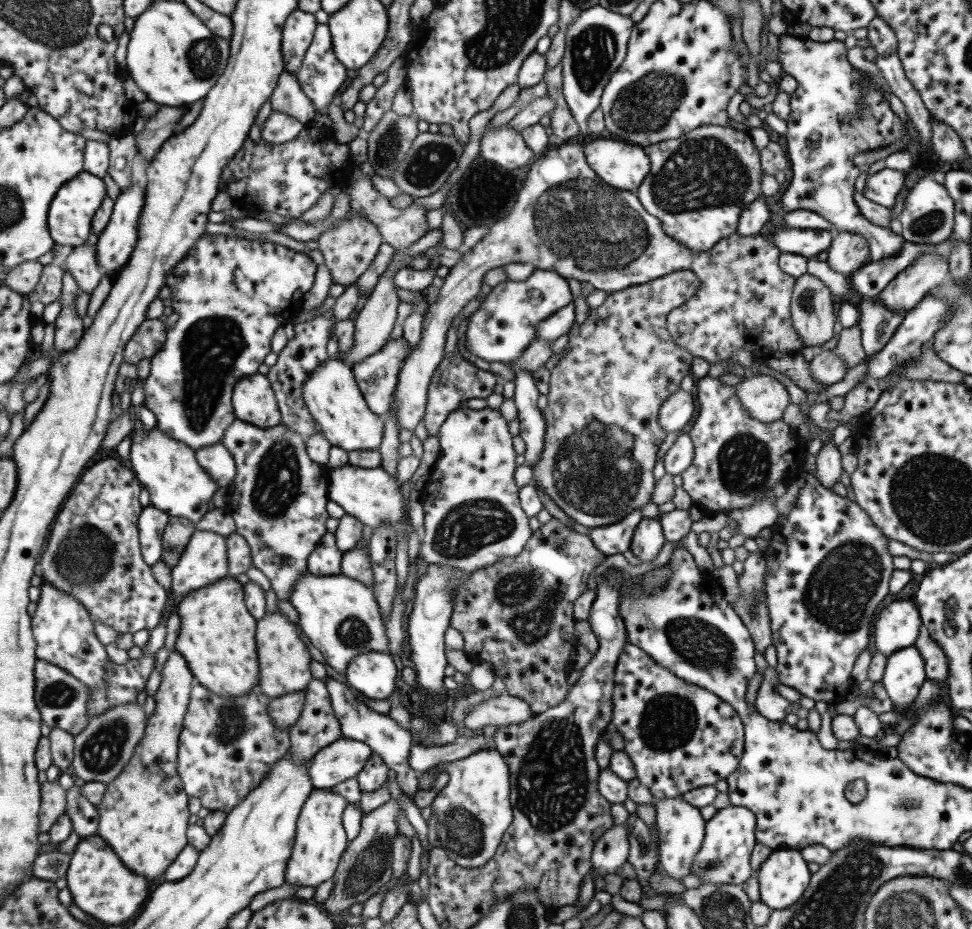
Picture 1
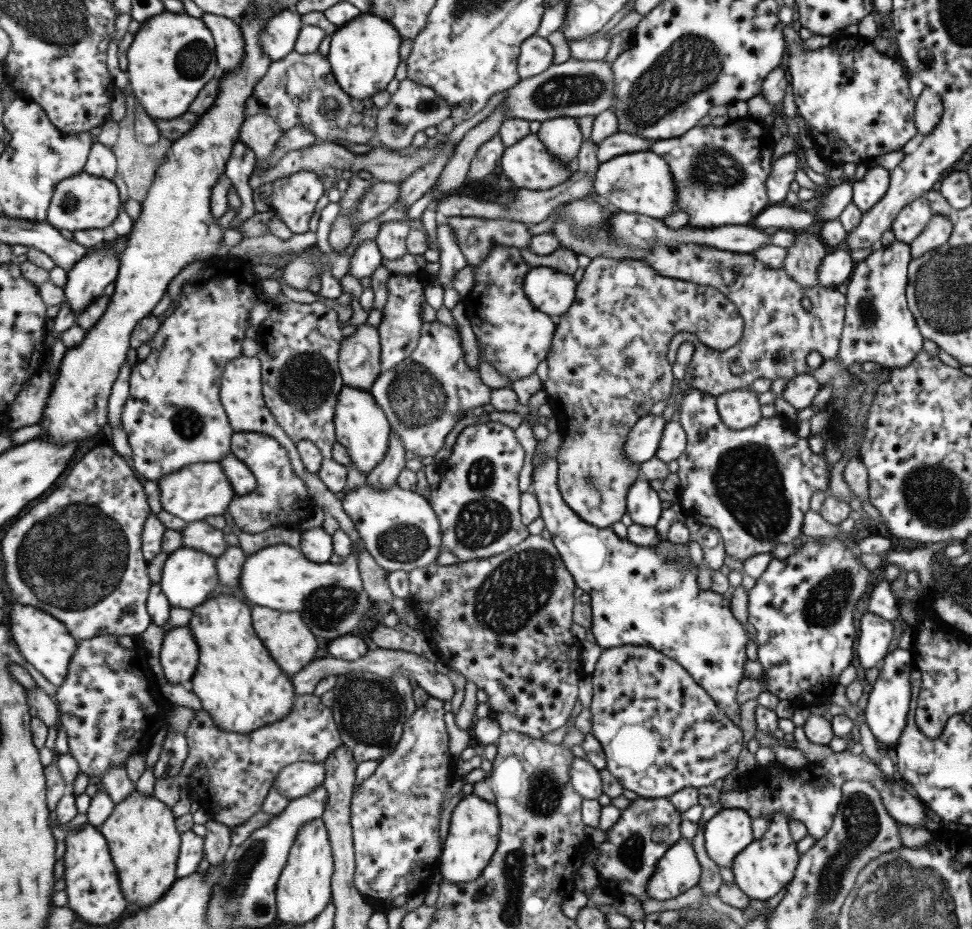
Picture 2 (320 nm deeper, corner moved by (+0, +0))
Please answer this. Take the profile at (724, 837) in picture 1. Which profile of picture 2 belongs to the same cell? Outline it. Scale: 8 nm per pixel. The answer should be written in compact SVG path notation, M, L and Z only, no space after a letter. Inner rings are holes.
M721 808L703 828L706 855L719 867L730 868L737 853L752 841L750 816L743 809Z

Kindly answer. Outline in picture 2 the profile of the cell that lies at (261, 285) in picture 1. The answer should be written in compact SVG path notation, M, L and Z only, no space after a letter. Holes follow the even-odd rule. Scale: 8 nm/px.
M221 257L215 259L207 258L203 265L203 271L199 273L193 279L190 279L183 284L183 291L178 300L179 306L169 311L164 317L162 317L161 328L157 331L157 334L153 337L150 343L152 351L151 354L143 360L139 360L135 363L130 376L130 395L127 404L122 414L122 426L127 431L129 444L132 446L134 462L137 474L145 476L148 480L155 481L157 484L162 479L162 476L177 472L184 469L189 465L196 465L203 462L219 462L223 457L228 456L231 452L231 438L234 430L231 430L230 424L227 422L226 414L218 399L218 390L220 387L220 378L222 368L227 361L235 360L237 357L241 357L241 340L243 340L243 330L247 328L249 324L249 312L253 310L253 294L259 296L259 286L255 284L253 286L253 277L255 275L248 267L249 261L242 259L241 257ZM247 286L253 288L253 292L247 292Z

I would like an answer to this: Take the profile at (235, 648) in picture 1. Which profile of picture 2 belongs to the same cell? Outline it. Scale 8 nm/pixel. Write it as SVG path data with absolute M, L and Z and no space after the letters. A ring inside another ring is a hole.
M217 595L210 597L192 611L189 626L192 628L197 646L200 647L200 665L189 687L200 699L202 708L208 711L213 721L221 730L245 734L285 718L290 713L295 699L290 677L279 670L279 666L269 658L261 640L253 632L249 606L245 606L233 596Z

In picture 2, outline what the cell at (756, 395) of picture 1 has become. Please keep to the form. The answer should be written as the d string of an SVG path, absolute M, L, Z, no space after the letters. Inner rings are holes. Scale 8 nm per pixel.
M751 388L732 390L714 397L721 422L731 430L753 426L762 416L756 393Z

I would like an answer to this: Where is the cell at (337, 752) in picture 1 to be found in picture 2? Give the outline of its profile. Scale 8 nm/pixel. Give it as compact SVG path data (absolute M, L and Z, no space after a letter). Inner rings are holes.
M295 762L284 766L276 774L272 788L287 799L308 795L323 784L322 762Z

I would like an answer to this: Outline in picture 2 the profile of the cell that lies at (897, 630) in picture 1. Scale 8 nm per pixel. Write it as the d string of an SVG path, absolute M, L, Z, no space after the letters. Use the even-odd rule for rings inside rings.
M865 613L859 618L855 642L855 658L859 666L868 669L887 656L887 648L892 638L891 622Z

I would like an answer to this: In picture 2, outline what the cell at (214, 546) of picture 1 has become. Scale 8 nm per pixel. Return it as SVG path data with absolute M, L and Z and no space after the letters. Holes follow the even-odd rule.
M184 547L171 553L166 561L160 586L174 607L196 609L210 598L209 592L220 585L217 559L204 551Z

